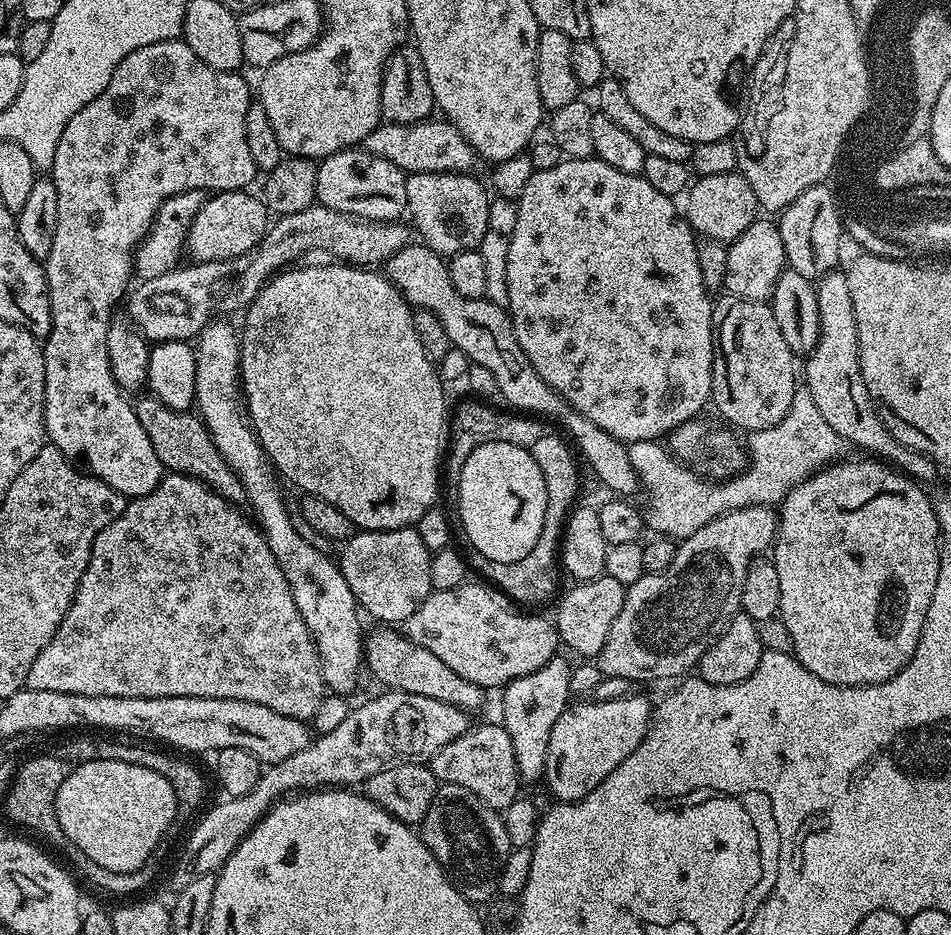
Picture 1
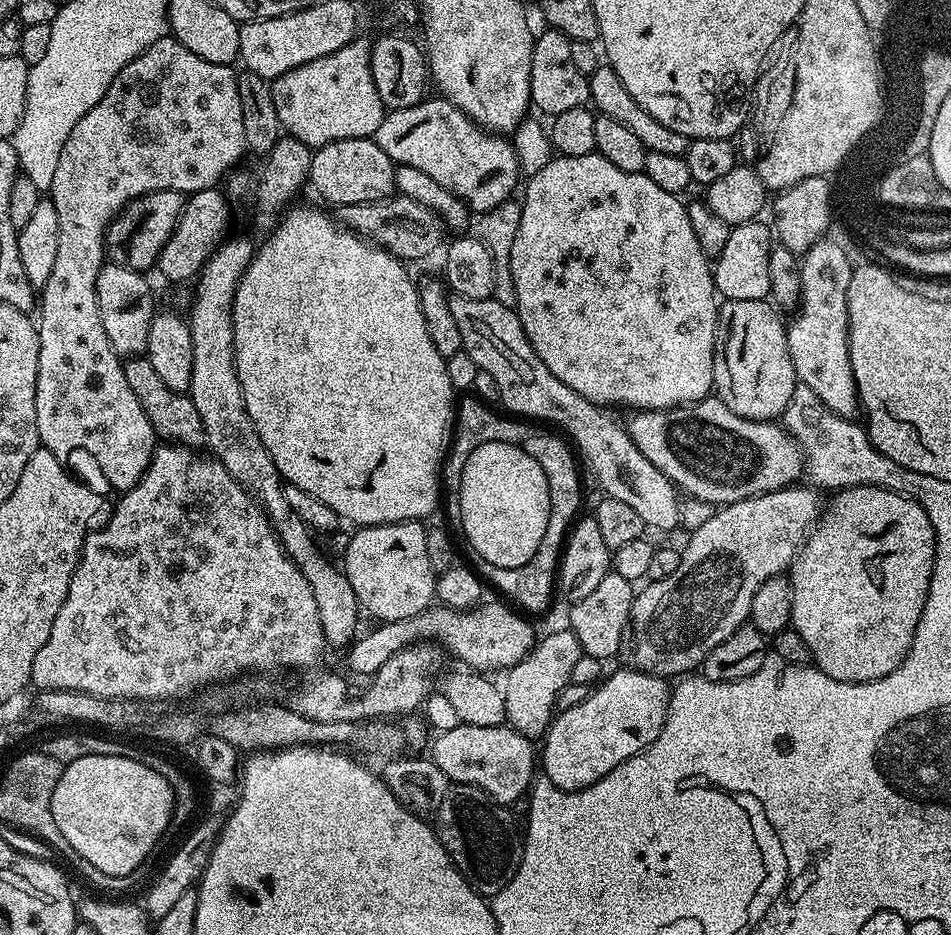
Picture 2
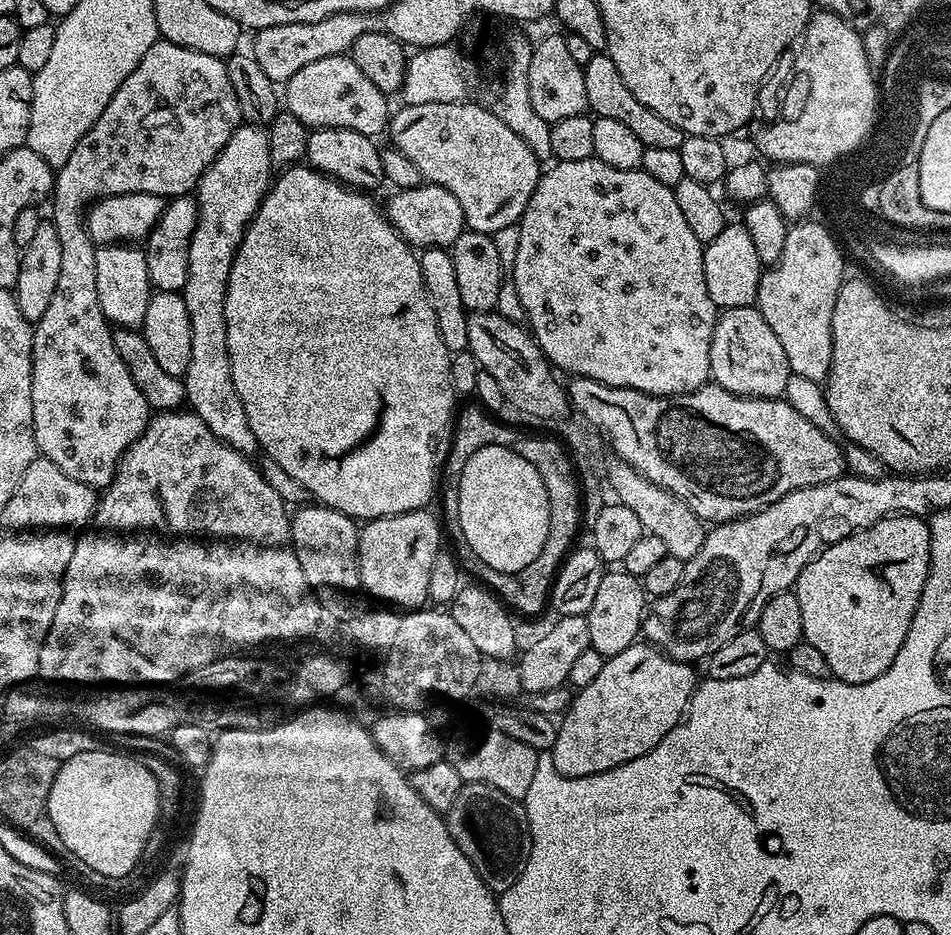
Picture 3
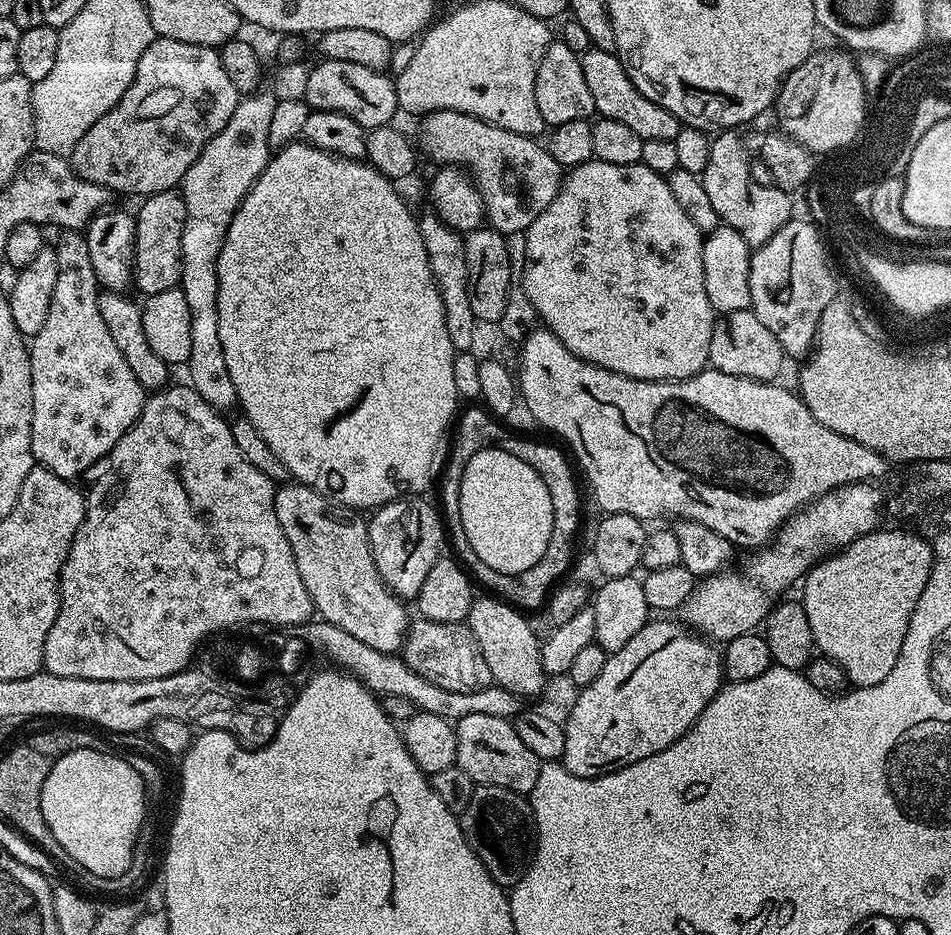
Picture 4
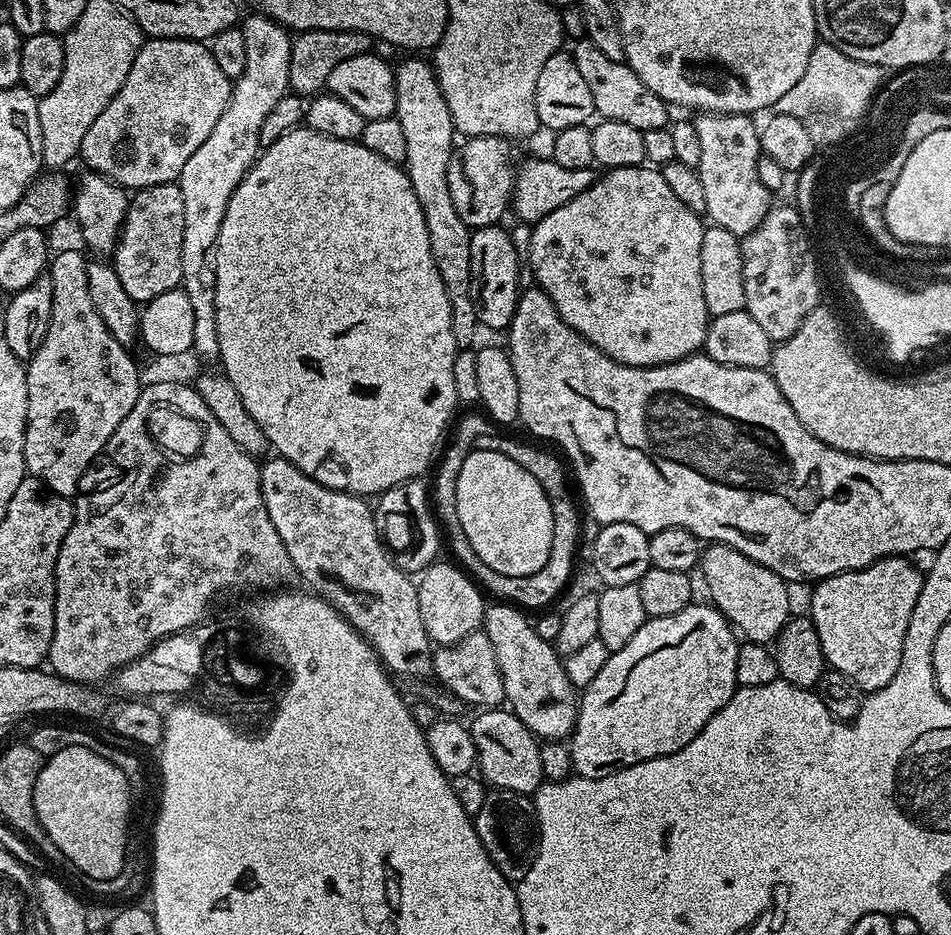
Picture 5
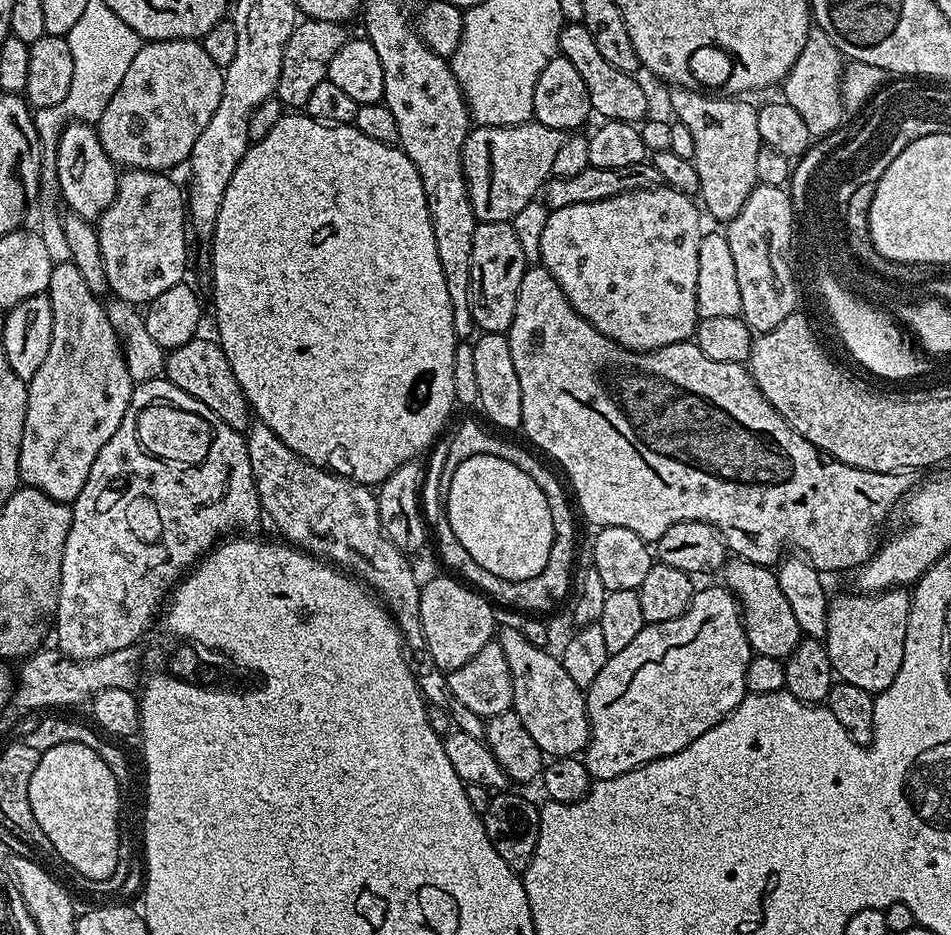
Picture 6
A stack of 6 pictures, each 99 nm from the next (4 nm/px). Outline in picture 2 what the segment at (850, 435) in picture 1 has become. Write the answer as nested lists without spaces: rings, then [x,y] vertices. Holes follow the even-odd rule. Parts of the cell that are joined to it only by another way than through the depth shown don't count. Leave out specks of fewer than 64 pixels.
[[[821,238],[803,253],[800,265],[800,303],[795,309],[792,324],[787,325],[788,349],[790,362],[794,362],[794,370],[799,383],[805,384],[824,405],[834,414],[855,417],[861,411],[860,395],[856,393],[853,371],[850,370],[850,346],[848,345],[848,287],[852,277],[852,269],[842,248],[835,239]]]

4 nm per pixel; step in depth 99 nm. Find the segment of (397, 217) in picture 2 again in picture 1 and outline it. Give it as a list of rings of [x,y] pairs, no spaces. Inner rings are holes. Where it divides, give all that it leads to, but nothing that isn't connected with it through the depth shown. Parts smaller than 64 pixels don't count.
[[[317,202],[306,210],[298,210],[298,214],[276,216],[269,223],[262,242],[258,242],[254,250],[238,254],[238,258],[205,264],[188,262],[166,274],[141,279],[140,285],[137,288],[135,285],[127,297],[126,316],[132,327],[152,344],[171,340],[192,342],[213,320],[228,314],[224,312],[239,313],[247,308],[258,290],[262,290],[265,282],[277,272],[283,272],[305,258],[327,258],[332,262],[357,266],[380,266],[408,245],[408,230],[410,232],[409,225],[404,225],[400,220],[363,220],[354,214],[330,210]]]

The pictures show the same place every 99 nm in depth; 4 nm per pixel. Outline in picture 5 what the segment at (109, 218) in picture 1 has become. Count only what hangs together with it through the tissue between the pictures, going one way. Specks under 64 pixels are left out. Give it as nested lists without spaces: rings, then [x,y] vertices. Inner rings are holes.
[[[159,38],[141,43],[140,52],[130,66],[130,74],[126,74],[126,82],[122,82],[122,90],[110,98],[110,106],[98,114],[94,126],[90,126],[86,138],[82,138],[79,159],[84,160],[83,167],[102,173],[125,190],[179,181],[182,166],[186,166],[190,154],[210,138],[210,130],[214,130],[218,118],[222,118],[222,110],[226,110],[230,102],[232,85],[233,81],[228,80],[218,62],[214,62],[214,54],[210,54],[207,43]],[[68,248],[51,257],[46,269],[52,283],[50,326],[46,330],[46,338],[42,338],[42,346],[38,346],[38,350],[26,364],[28,421],[24,466],[29,477],[44,481],[49,490],[69,498],[77,495],[76,479],[95,462],[99,452],[101,455],[107,449],[114,430],[122,426],[122,418],[126,418],[126,414],[134,410],[134,402],[138,402],[142,387],[140,372],[132,361],[133,353],[122,347],[118,338],[110,334],[110,330],[106,330],[106,322],[102,322],[98,310],[94,310],[90,290],[86,290],[89,257],[77,248]]]

